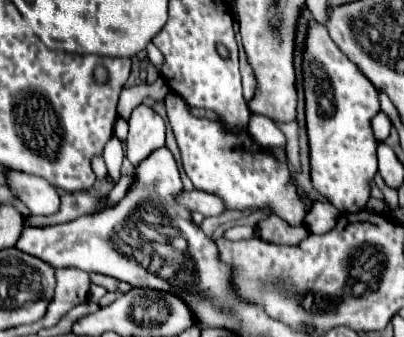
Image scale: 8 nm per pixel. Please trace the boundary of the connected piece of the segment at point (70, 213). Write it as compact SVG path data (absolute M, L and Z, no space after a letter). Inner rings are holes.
M76 192L76 194L62 194L62 206L56 214L52 216L30 215L24 218L27 226L44 226L50 224L61 224L76 220L84 214L96 212L100 206L100 198L98 196L90 196L88 192Z

